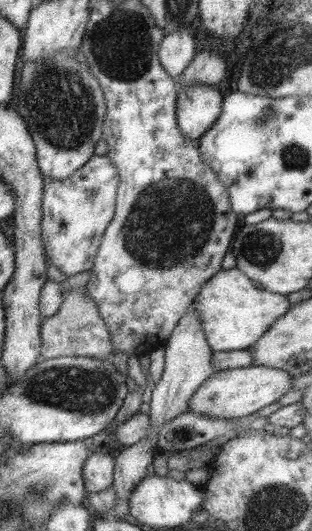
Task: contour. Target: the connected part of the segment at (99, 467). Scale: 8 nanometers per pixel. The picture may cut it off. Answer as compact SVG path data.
M91 453L83 463L83 479L89 494L103 492L114 484L115 459L109 453Z

